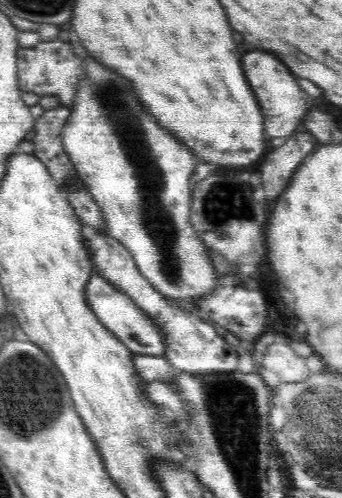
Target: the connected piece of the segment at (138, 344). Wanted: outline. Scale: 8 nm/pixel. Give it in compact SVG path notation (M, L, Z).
M92 274L86 290L86 302L90 310L98 316L102 325L110 330L120 342L124 343L128 349L140 355L163 355L166 351L162 328L154 322L154 318L146 316L136 302L122 290L111 285L104 277L98 274Z

